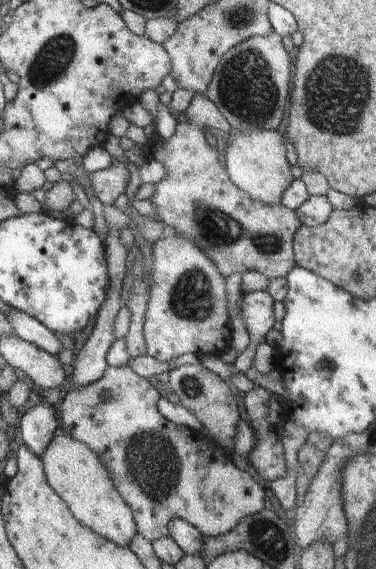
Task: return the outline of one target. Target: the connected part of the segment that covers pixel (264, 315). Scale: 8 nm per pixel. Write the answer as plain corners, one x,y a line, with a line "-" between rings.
266,290
244,292
242,313
248,326
250,341
254,345
264,342
266,333
273,328
275,319
272,307
274,302

